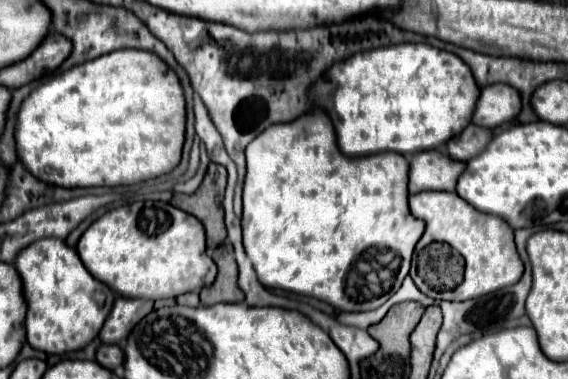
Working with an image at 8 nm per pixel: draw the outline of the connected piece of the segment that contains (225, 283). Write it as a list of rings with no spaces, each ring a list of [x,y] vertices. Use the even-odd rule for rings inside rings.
[[[224,241],[222,247],[210,253],[218,265],[218,277],[214,285],[204,287],[200,291],[202,305],[216,305],[216,303],[240,303],[244,301],[244,293],[238,287],[238,267],[234,261],[234,249],[230,241]]]

